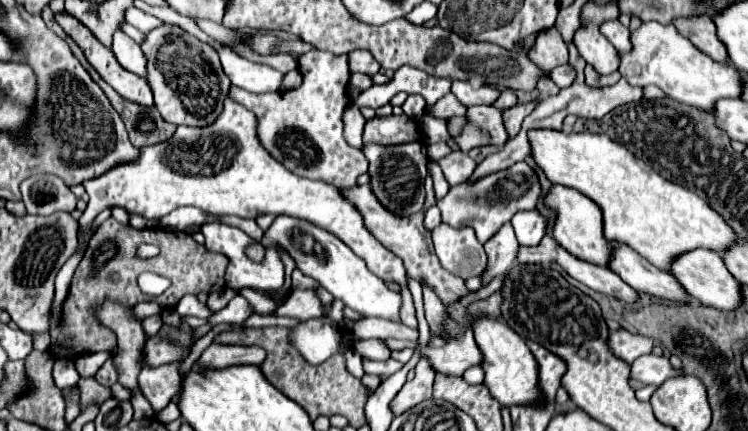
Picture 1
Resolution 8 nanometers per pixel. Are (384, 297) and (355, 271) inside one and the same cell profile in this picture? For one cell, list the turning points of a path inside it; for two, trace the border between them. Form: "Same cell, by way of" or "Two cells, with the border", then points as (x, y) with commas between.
Same cell, by way of (366, 287)

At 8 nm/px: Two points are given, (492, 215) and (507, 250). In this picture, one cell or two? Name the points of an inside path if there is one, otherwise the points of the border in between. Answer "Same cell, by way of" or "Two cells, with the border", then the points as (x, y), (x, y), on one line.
Two cells, with the border (483, 245), (490, 238), (492, 238), (492, 236), (497, 235), (497, 233), (501, 231), (501, 229), (505, 227), (507, 223), (511, 223)

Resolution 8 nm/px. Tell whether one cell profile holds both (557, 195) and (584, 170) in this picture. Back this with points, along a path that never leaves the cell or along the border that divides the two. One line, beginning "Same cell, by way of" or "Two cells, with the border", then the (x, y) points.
Two cells, with the border (554, 184), (573, 188), (579, 193), (584, 194), (584, 196), (588, 196), (590, 200), (593, 200), (600, 207), (603, 214), (604, 236), (607, 241)

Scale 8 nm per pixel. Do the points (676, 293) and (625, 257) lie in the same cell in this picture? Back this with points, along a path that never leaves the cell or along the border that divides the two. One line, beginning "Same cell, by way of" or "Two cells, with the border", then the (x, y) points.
Same cell, by way of (657, 281)

